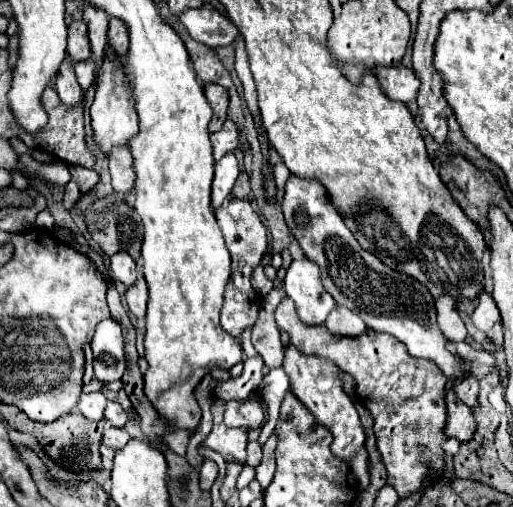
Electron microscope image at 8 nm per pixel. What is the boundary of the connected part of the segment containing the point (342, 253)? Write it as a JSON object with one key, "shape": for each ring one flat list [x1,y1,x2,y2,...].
{"shape":[[291,175,285,185,281,207,293,237,299,241,305,257,319,265,321,283,337,305,357,313,369,329,399,339,411,357,433,359,445,377,459,377,463,373,459,357,445,349,445,335,435,321,435,303,427,287,407,273,393,271,373,253,363,251,353,233,345,227,337,209,331,205,321,183]]}

